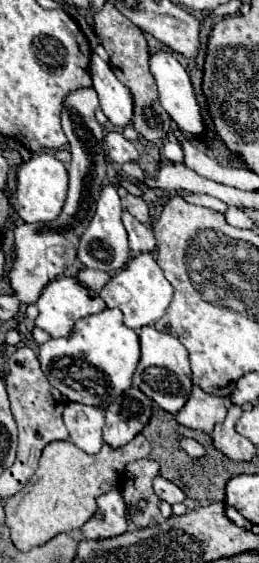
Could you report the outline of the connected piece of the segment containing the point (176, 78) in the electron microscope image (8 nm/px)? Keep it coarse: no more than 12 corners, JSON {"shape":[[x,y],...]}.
{"shape":[[164,49],[150,53],[160,103],[176,125],[200,137],[204,119],[192,81]]}

